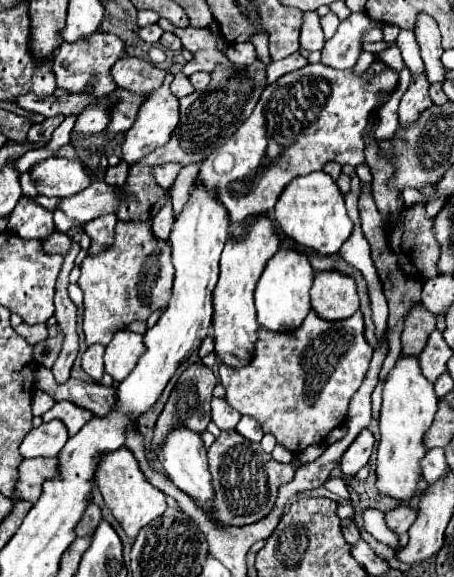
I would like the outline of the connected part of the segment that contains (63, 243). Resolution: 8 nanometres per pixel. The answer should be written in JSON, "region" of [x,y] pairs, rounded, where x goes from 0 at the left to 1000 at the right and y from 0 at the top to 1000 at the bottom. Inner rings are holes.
{"region":[[[117,402],[108,412],[95,416],[95,433],[104,440],[148,440],[148,433],[156,430],[156,412],[148,406],[134,402]]]}

